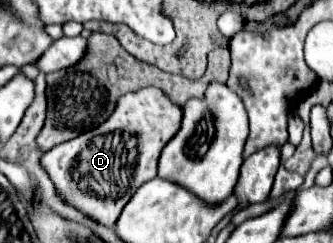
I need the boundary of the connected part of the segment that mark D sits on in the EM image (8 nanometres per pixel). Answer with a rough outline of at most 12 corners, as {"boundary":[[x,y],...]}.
{"boundary":[[118,97],[42,165],[70,205],[114,227],[158,175],[182,107]]}

